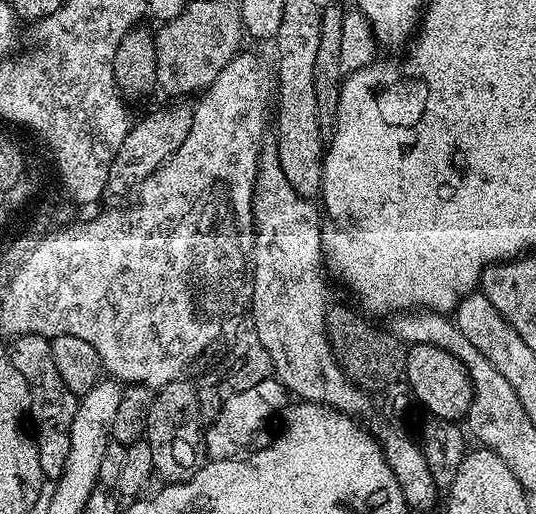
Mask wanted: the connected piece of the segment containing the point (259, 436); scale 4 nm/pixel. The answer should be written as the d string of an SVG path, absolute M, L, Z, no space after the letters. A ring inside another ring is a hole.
M270 375L255 383L253 389L243 389L229 396L233 397L222 403L217 418L210 425L208 422L205 429L205 452L215 461L232 461L246 456L250 451L266 449L275 436L273 420L277 416L278 420L286 408L287 390L282 381Z

